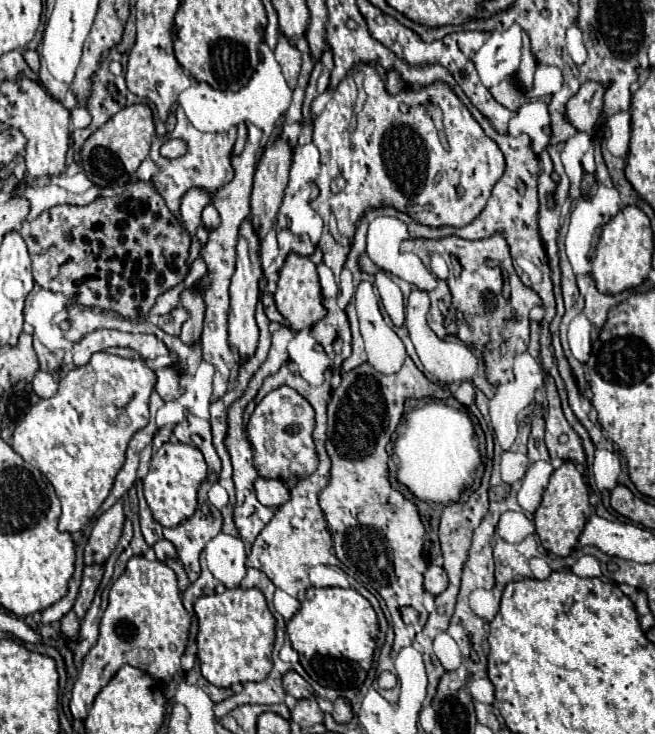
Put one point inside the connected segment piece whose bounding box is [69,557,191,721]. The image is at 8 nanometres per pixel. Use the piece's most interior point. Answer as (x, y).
(145, 625)

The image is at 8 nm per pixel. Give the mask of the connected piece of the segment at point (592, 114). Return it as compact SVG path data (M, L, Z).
M587 81L581 85L579 93L567 103L567 119L579 131L593 131L599 125L599 117L603 111L603 93L605 85Z

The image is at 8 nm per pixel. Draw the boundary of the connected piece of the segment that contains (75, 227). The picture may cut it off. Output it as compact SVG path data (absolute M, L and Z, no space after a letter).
M133 181L121 193L97 197L91 205L55 205L33 221L25 221L21 237L29 247L35 283L53 293L61 293L69 303L111 311L121 317L139 319L149 313L155 299L173 289L189 275L191 235L165 205L151 181Z

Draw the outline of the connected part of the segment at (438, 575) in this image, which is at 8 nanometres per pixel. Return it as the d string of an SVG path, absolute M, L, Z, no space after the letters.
M429 565L425 571L425 589L433 595L439 595L443 589L447 589L447 573L443 567Z

